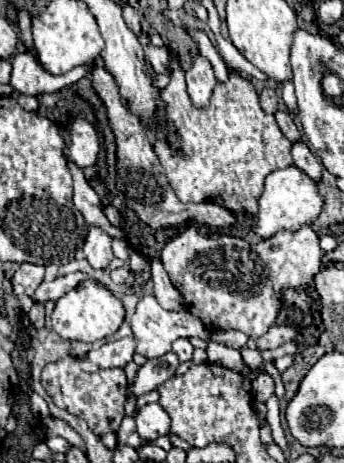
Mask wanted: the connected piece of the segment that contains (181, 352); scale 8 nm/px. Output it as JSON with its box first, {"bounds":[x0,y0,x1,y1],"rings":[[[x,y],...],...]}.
{"bounds":[172,338,194,364],"rings":[[[184,338],[176,340],[176,342],[172,344],[172,350],[174,350],[174,354],[178,356],[180,364],[184,364],[184,362],[192,360],[192,352],[194,352],[194,346],[190,344],[190,340],[184,340]]]}

